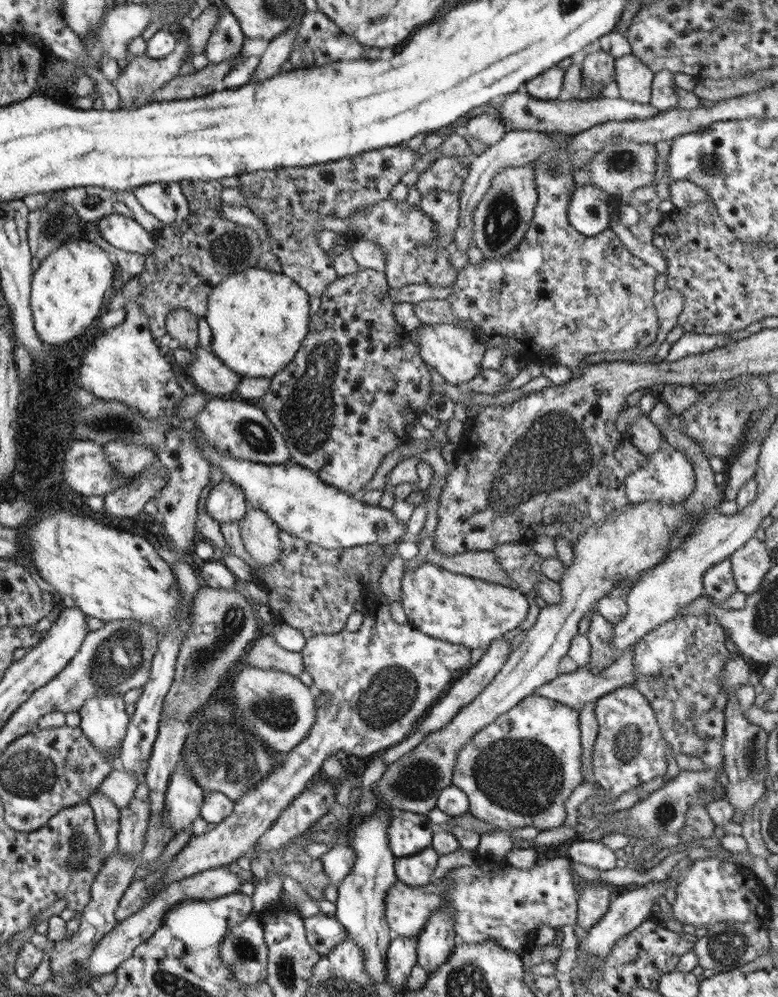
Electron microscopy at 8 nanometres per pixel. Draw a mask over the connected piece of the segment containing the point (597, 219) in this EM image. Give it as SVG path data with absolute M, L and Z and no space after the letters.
M579 184L571 193L566 217L579 234L595 237L609 226L612 212L618 214L621 204L593 184Z

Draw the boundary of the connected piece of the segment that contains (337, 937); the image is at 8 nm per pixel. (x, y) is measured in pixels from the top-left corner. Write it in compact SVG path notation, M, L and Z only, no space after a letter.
M319 912L303 918L302 923L307 943L319 956L327 954L345 939L346 933L343 925L339 924L334 916L329 917Z

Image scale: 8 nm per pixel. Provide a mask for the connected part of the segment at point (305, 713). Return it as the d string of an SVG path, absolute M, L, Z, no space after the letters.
M249 665L241 667L235 681L231 683L231 688L233 688L233 699L230 702L234 713L249 726L258 739L263 740L265 745L277 752L289 752L307 736L314 723L317 708L314 705L313 689L303 685L295 676L274 668L255 668Z

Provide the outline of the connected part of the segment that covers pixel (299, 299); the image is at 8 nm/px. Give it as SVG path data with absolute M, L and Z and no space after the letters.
M250 266L241 272L226 276L219 284L216 284L210 290L208 297L206 298L204 319L211 329L210 352L223 364L227 365L227 368L230 368L235 374L238 374L241 377L263 377L271 379L276 372L285 368L285 365L293 358L293 355L297 352L299 345L307 334L309 318L309 303L307 303L307 296L308 294L304 290L301 290L301 288L295 284L294 280L287 278L283 273L273 273L264 269L258 269L256 266Z

